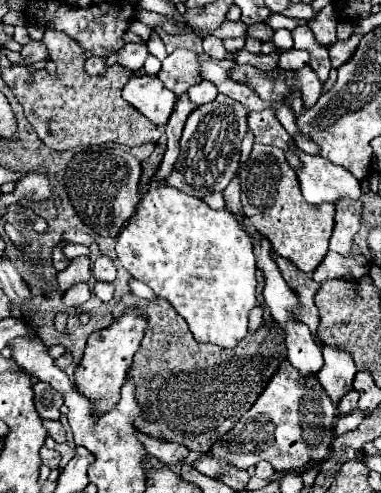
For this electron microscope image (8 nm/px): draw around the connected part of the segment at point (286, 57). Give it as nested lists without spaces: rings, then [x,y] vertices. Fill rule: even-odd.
[[[290,49],[290,51],[282,51],[280,53],[280,69],[284,71],[296,71],[308,65],[308,53],[306,51],[298,51],[298,49]]]

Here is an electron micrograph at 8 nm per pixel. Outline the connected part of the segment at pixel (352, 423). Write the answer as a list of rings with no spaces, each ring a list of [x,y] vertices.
[[[356,409],[356,411],[352,411],[350,415],[340,415],[340,417],[336,419],[334,433],[336,433],[336,435],[342,435],[342,433],[346,433],[346,431],[350,431],[350,429],[358,427],[358,423],[360,423],[362,419],[364,419],[364,413],[360,413],[358,409]]]

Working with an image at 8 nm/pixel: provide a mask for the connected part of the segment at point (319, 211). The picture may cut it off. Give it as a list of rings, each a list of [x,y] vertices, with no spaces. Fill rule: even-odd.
[[[254,143],[248,161],[240,169],[240,189],[244,215],[260,231],[260,235],[270,239],[270,245],[278,255],[290,259],[296,267],[300,267],[300,271],[312,273],[328,251],[328,241],[334,229],[334,205],[320,203],[314,207],[306,203],[284,151],[270,145]]]

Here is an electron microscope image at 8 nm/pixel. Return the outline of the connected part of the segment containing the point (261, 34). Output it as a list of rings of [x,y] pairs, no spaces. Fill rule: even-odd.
[[[258,23],[258,25],[252,25],[248,27],[248,37],[258,37],[258,41],[270,41],[274,35],[274,29],[266,23]]]

